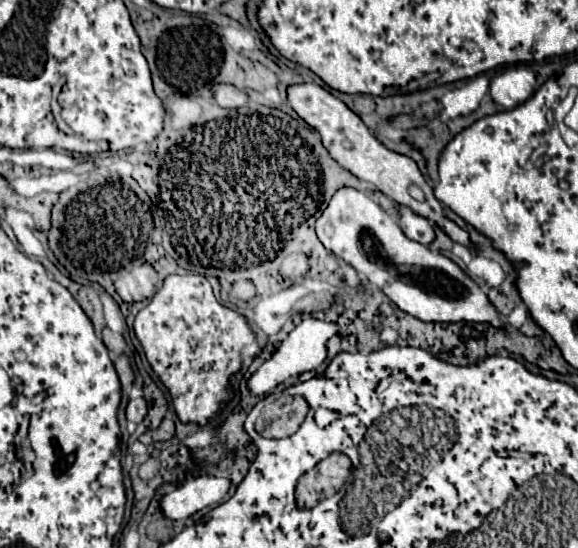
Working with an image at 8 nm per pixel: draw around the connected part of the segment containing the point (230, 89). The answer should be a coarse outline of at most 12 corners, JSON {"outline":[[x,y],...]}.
{"outline":[[224,83],[212,87],[220,107],[242,107],[244,91]]}

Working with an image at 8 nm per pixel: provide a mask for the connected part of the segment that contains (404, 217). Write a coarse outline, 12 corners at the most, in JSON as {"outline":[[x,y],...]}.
{"outline":[[400,205],[398,221],[408,239],[422,245],[434,241],[430,221]]}

